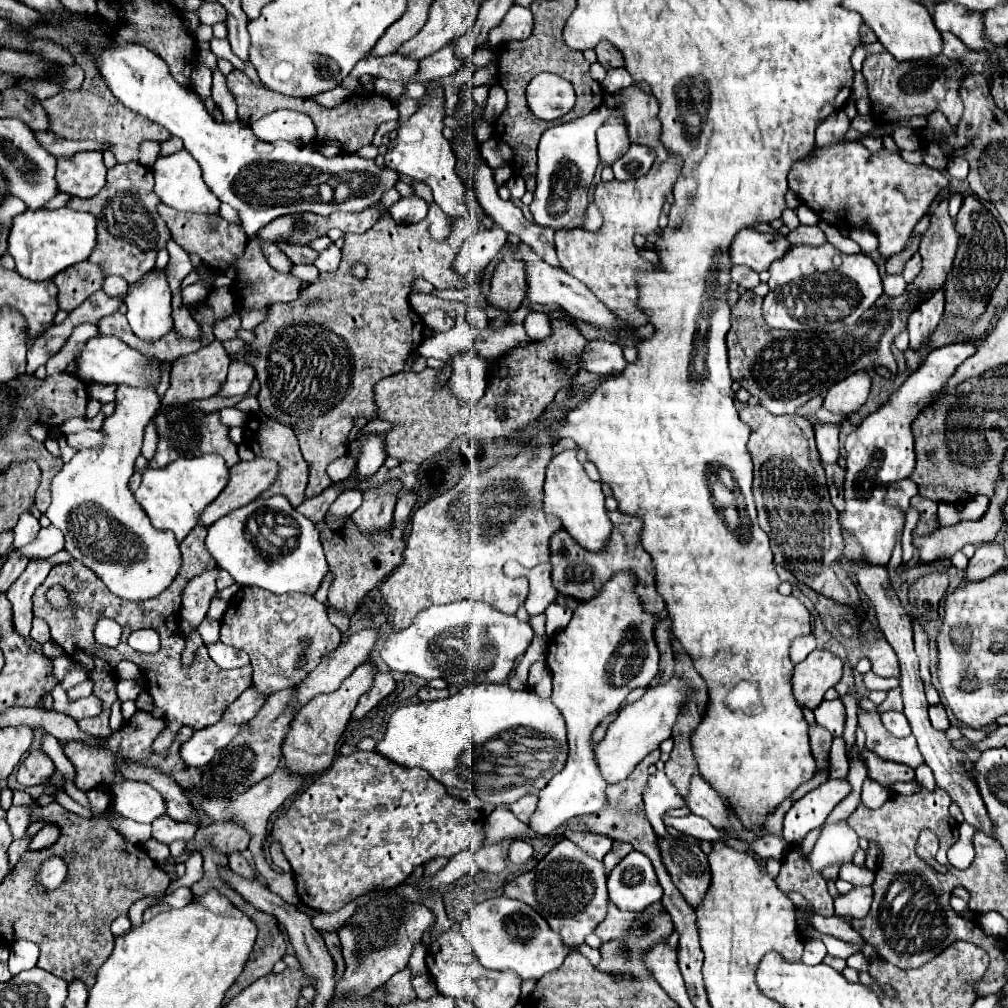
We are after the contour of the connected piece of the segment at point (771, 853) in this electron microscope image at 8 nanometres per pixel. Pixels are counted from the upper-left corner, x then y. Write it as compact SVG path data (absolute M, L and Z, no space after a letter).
M770 834L764 835L751 844L733 840L733 838L729 838L727 844L735 850L752 850L763 859L772 857L777 860L782 860L789 848L789 844L782 837Z

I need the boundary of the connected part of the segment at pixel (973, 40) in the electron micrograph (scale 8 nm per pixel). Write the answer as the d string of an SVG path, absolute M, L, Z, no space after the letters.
M939 2L933 8L933 22L939 32L951 32L973 50L985 50L981 42L981 12L953 6L953 2Z

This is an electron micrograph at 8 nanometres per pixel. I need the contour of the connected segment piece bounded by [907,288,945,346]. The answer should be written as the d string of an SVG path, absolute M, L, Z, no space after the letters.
M939 288L927 302L923 302L921 306L917 306L917 310L913 310L907 326L911 338L909 346L919 346L933 332L933 326L941 322L943 308L945 308L945 288Z

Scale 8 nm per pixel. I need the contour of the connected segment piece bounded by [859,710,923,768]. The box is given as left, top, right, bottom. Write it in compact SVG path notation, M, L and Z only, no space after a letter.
M859 710L859 724L861 724L863 732L867 734L865 748L879 754L881 758L903 762L907 766L917 768L919 764L923 764L923 756L917 748L915 736L893 738L891 734L887 734L887 730L881 726L879 720L881 718L877 712L861 712Z

